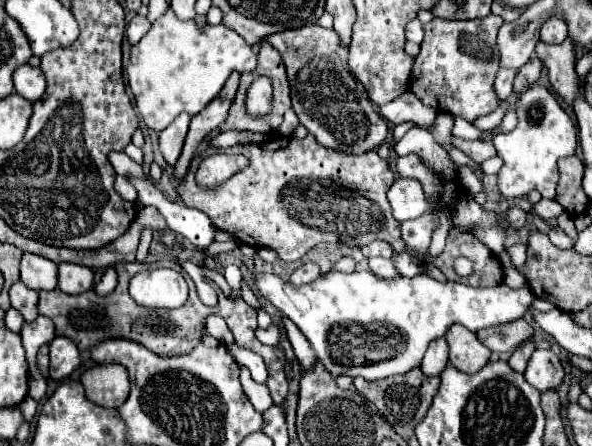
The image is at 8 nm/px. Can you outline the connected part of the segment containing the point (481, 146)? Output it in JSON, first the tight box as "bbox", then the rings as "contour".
{"bbox":[453,137,497,163],"contour":[[[453,137],[453,145],[459,147],[461,151],[465,151],[477,163],[483,163],[485,159],[497,155],[495,145],[491,141],[465,141],[465,139],[459,139],[459,137]]]}

